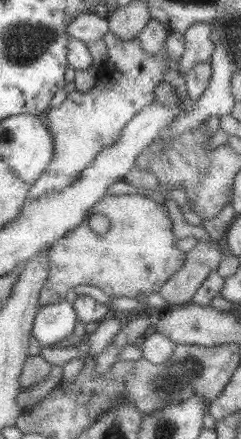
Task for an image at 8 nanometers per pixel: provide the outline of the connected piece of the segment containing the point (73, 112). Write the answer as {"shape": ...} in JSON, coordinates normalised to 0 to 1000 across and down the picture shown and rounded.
{"shape":[[[448,73],[432,84],[452,109],[452,137],[423,148],[423,166],[411,187],[365,212],[315,205],[249,241],[216,248],[187,262],[191,276],[228,312],[232,344],[220,371],[199,378],[166,408],[137,417],[120,453],[158,453],[228,435],[266,435],[299,426],[444,337],[481,330],[510,310],[515,296],[544,276],[577,264],[614,239],[651,226],[651,203],[689,180],[689,166],[705,157],[705,130],[689,105],[664,121],[627,123],[585,103],[577,87],[515,93],[490,80]]]}

